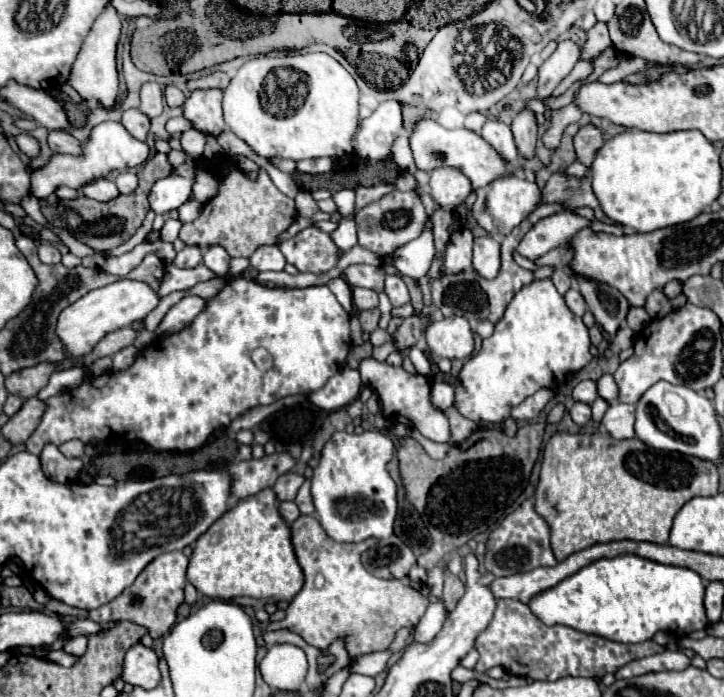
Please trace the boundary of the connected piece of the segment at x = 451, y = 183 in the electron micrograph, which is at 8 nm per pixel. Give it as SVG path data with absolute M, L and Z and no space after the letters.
M438 167L430 173L430 195L444 209L462 203L472 191L470 179L454 167Z

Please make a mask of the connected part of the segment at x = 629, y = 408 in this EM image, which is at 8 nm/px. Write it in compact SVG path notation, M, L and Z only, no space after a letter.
M612 403L602 419L602 427L614 439L630 439L634 437L634 405Z

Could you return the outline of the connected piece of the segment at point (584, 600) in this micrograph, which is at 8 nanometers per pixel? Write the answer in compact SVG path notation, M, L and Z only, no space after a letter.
M636 555L600 559L530 599L530 609L546 625L566 625L616 643L642 643L656 631L690 635L708 627L704 581L686 567L662 565Z

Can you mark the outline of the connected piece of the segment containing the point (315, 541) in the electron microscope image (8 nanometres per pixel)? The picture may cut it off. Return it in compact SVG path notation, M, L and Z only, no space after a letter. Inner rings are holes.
M300 515L292 527L292 543L298 563L304 571L306 583L302 591L290 601L286 619L268 623L268 631L290 629L304 637L306 643L326 649L332 641L342 637L350 649L350 659L386 651L402 627L414 627L424 617L430 599L428 587L414 589L412 581L384 581L370 575L362 563L360 553L376 546L378 540L368 538L360 543L338 543L326 535L320 521L312 515ZM316 577L324 577L324 585L316 587Z

